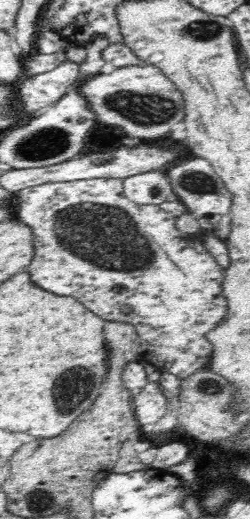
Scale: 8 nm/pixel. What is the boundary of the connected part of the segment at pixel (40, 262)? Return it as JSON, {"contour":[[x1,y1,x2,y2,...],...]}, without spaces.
{"contour":[[93,178,90,180,79,180,72,182,49,182,40,186,31,186,16,194,16,216,26,216,24,225,30,227,33,238,34,256,28,266,24,269,30,275,30,281,42,290,52,292,60,297,74,296,88,310,92,311,104,320,130,322,137,330,140,340,140,350,146,360,161,372,171,372,180,380,204,369,210,362,210,342,206,340,206,332,212,330,220,318,226,316,226,298,222,298,222,278,224,268,213,257,211,252,204,246,201,235,187,235,178,230,174,214,166,212,160,205,138,204,130,200,124,194,123,179,119,178]]}

